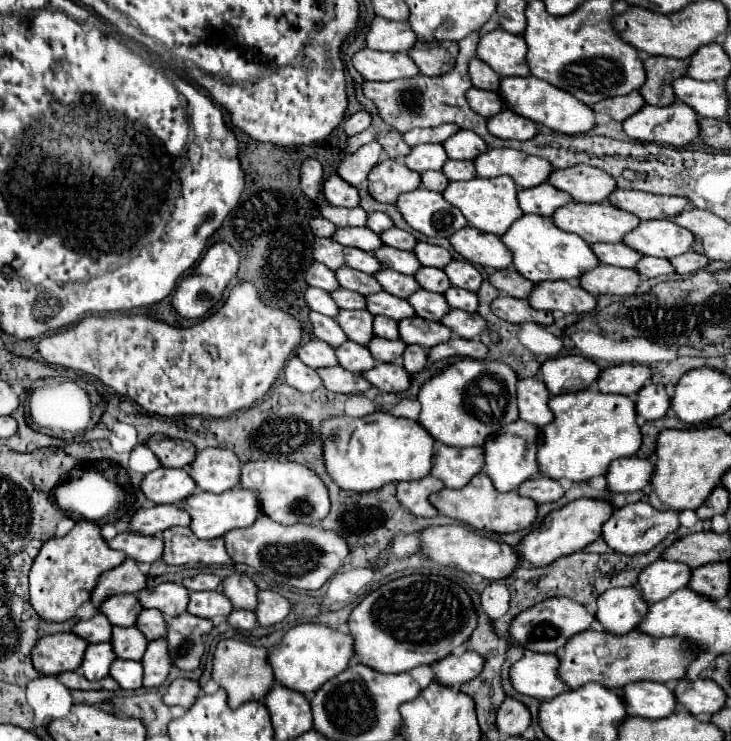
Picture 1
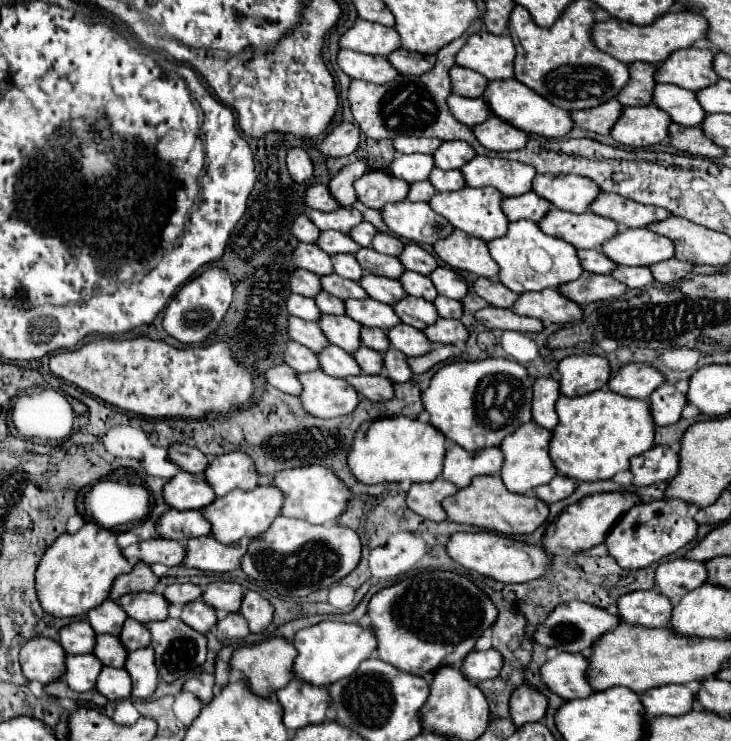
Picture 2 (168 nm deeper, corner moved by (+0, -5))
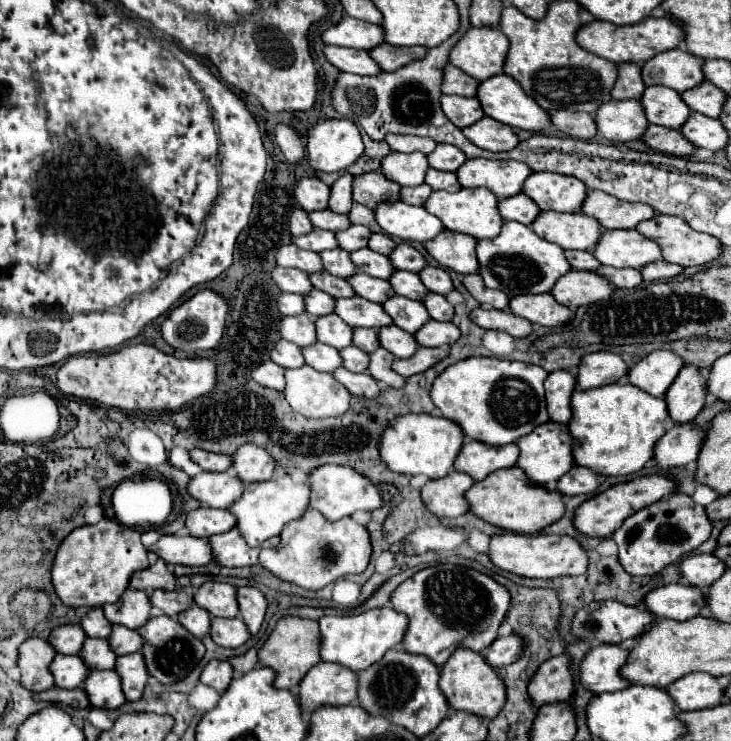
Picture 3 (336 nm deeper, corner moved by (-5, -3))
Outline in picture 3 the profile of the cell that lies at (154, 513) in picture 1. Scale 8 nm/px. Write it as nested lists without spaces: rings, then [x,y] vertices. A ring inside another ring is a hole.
[[[199,507],[187,513],[185,527],[193,537],[211,537],[235,527],[235,517],[227,509]]]

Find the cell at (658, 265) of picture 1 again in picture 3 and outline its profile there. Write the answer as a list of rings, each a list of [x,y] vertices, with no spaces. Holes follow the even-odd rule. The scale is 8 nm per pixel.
[[[603,265],[601,269],[597,269],[597,273],[603,275],[605,279],[609,279],[615,287],[627,287],[627,289],[631,289],[631,287],[637,287],[643,281],[639,269],[631,269],[631,267],[627,267],[627,269],[615,269],[615,267],[605,267]]]

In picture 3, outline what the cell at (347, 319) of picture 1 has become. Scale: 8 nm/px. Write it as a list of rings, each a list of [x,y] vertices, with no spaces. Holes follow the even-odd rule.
[[[335,313],[323,315],[317,319],[317,339],[335,349],[345,349],[353,345],[353,327],[341,321]]]

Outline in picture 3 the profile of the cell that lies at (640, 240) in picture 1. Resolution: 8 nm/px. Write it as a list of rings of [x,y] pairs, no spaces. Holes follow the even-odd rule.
[[[615,229],[603,233],[593,255],[603,265],[643,269],[645,265],[661,259],[661,247],[635,229]]]

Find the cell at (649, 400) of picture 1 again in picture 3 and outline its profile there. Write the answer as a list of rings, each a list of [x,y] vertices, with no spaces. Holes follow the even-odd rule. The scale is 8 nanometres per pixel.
[[[683,367],[665,395],[669,417],[677,423],[689,423],[703,409],[703,401],[705,379],[701,377],[697,367]]]

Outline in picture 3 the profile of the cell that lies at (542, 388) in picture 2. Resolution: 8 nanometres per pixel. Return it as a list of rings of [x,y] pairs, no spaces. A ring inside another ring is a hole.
[[[553,371],[545,379],[545,399],[551,421],[567,425],[571,419],[571,393],[575,389],[575,377],[567,371]]]

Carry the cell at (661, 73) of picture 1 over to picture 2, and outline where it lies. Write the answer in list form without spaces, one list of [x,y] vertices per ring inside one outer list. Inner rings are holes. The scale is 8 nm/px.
[[[630,63],[630,81],[616,97],[622,105],[650,105],[652,103],[652,91],[656,87],[654,73],[656,67],[648,63]]]

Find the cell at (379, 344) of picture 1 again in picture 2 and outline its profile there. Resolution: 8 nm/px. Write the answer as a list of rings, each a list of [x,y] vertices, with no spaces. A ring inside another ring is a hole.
[[[362,345],[358,351],[352,353],[352,357],[360,365],[362,373],[366,373],[366,375],[378,375],[378,373],[382,373],[382,355],[378,351],[372,351],[372,349],[368,349],[368,347]]]

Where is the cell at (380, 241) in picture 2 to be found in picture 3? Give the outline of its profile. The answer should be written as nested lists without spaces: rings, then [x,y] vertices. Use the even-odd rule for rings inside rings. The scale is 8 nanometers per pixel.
[[[373,233],[369,239],[369,249],[383,253],[383,255],[391,255],[395,249],[395,241],[385,233]]]

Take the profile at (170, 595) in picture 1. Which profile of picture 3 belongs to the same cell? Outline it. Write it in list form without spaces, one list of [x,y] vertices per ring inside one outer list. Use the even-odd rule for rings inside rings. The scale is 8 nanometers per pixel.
[[[127,589],[117,603],[103,605],[103,609],[105,617],[109,617],[111,623],[119,623],[129,629],[139,629],[141,625],[145,625],[145,621],[149,621],[153,605],[145,591]]]

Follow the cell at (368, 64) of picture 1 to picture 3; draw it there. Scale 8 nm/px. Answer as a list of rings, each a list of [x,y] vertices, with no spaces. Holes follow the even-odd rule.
[[[325,45],[323,53],[339,71],[357,73],[357,75],[379,75],[381,73],[379,63],[373,61],[373,57],[367,51]]]

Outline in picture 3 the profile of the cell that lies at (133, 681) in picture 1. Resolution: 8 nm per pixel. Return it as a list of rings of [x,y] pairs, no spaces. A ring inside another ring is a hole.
[[[91,671],[83,689],[87,691],[93,707],[117,709],[125,703],[121,677],[117,671]]]

